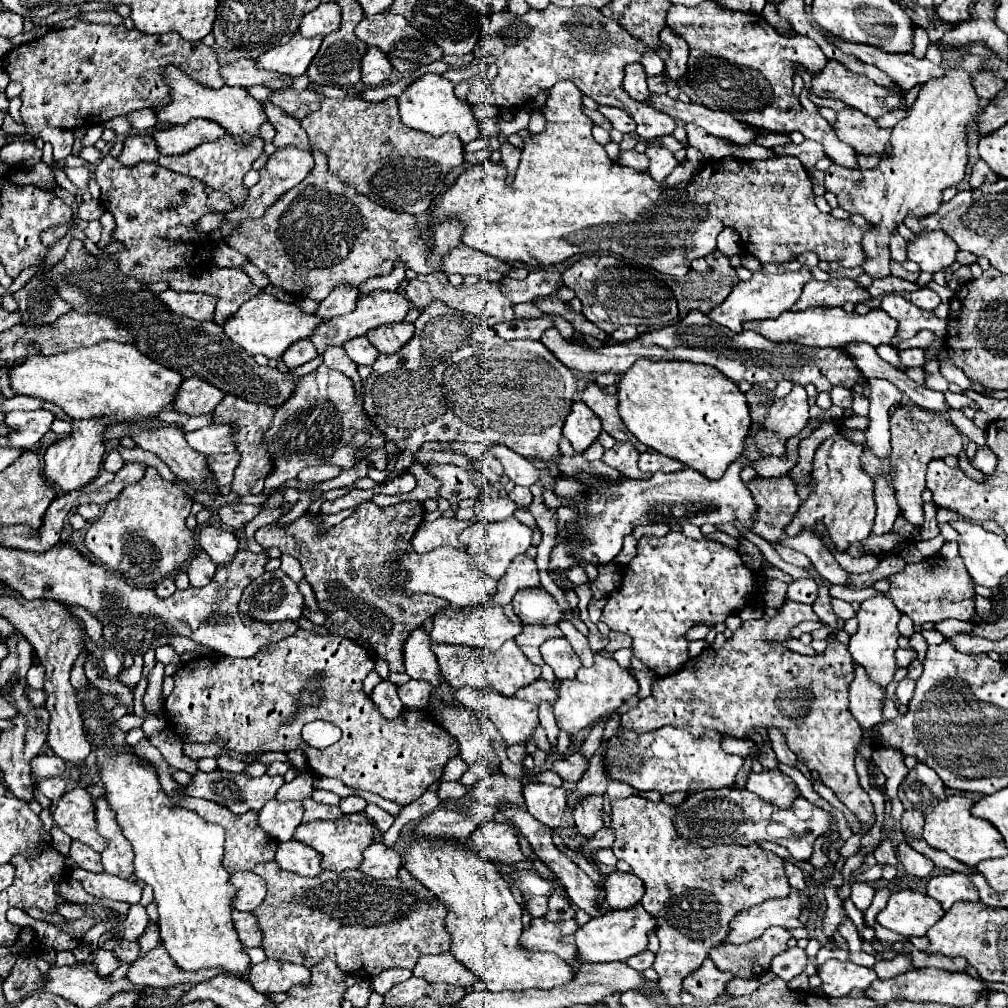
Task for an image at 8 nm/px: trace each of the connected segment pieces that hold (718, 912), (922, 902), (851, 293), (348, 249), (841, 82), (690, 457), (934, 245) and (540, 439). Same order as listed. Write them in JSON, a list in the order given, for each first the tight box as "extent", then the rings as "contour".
[{"extent":[611,795,791,1007],"contour":[[[633,795],[625,799],[615,799],[611,807],[613,807],[611,829],[615,831],[615,841],[611,849],[617,859],[631,865],[633,873],[641,877],[645,885],[641,903],[645,911],[651,915],[657,915],[657,921],[659,921],[657,937],[661,941],[661,947],[653,963],[653,969],[659,975],[657,987],[665,997],[665,1005],[677,1007],[681,1005],[681,997],[679,997],[679,993],[683,991],[681,979],[685,979],[705,961],[705,957],[709,955],[709,949],[715,947],[715,943],[721,943],[725,939],[725,935],[729,933],[729,921],[741,909],[763,903],[767,899],[783,899],[785,895],[789,895],[791,887],[783,869],[783,861],[775,853],[765,851],[759,845],[749,845],[749,847],[717,845],[711,849],[703,849],[683,841],[673,827],[673,817],[677,815],[675,805],[655,803],[639,795]]]},{"extent":[877,889,943,937],"contour":[[[903,889],[889,897],[887,907],[877,915],[881,927],[903,937],[923,937],[943,917],[943,907],[929,895]]]},{"extent":[789,279,867,311],"contour":[[[829,279],[825,283],[821,281],[809,281],[803,287],[801,299],[789,309],[789,311],[805,311],[809,307],[843,307],[845,303],[863,303],[867,299],[867,291],[863,287],[859,287],[853,279]]]},{"extent":[227,103,511,301],"contour":[[[271,103],[263,105],[269,123],[277,129],[273,139],[277,147],[293,145],[297,149],[311,151],[313,159],[319,159],[315,161],[305,181],[301,181],[275,205],[271,205],[261,219],[243,221],[241,229],[227,241],[229,247],[247,255],[253,265],[265,271],[273,285],[279,285],[301,299],[309,297],[321,301],[341,283],[359,287],[369,277],[389,275],[397,261],[401,261],[405,269],[411,269],[417,275],[431,275],[441,271],[445,275],[459,273],[483,277],[491,269],[501,271],[503,275],[509,273],[511,267],[499,259],[469,247],[457,247],[449,251],[449,255],[441,259],[441,267],[429,265],[431,245],[427,243],[415,215],[385,209],[337,179],[337,175],[329,173],[327,155],[309,143],[309,137],[305,135],[305,129],[299,125],[299,121]]]},{"extent":[811,61,907,119],"contour":[[[829,61],[821,73],[813,75],[813,85],[815,87],[811,87],[811,93],[815,97],[833,97],[833,99],[839,99],[845,105],[863,111],[871,119],[879,119],[879,117],[883,117],[885,113],[889,113],[893,109],[905,109],[907,107],[903,93],[899,93],[895,89],[881,87],[881,85],[873,83],[871,79],[867,79],[865,75],[857,75],[857,73],[849,71],[845,65],[837,63],[837,61]]]},{"extent":[619,359,751,479],"contour":[[[639,359],[619,381],[619,413],[627,429],[647,447],[661,455],[673,457],[687,467],[701,471],[707,479],[721,479],[727,467],[745,451],[745,435],[749,435],[751,415],[745,395],[737,383],[721,375],[715,367],[697,365],[689,361],[649,361]]]},{"extent":[907,231,957,275],"contour":[[[931,231],[919,235],[917,241],[907,245],[907,259],[919,263],[921,271],[935,275],[957,261],[957,251],[957,243],[953,243],[943,231]]]},{"extent":[365,303,575,475],"contour":[[[431,303],[415,321],[413,339],[395,355],[379,355],[373,363],[373,373],[365,387],[365,411],[367,415],[385,431],[387,439],[393,439],[401,447],[401,457],[397,459],[394,471],[403,473],[414,463],[413,453],[425,441],[463,441],[481,443],[493,441],[503,443],[523,457],[537,457],[547,463],[547,467],[557,475],[559,469],[553,463],[559,451],[561,429],[565,417],[573,405],[575,377],[547,347],[539,341],[501,341],[497,333],[485,327],[473,315],[449,309],[445,303]]]}]

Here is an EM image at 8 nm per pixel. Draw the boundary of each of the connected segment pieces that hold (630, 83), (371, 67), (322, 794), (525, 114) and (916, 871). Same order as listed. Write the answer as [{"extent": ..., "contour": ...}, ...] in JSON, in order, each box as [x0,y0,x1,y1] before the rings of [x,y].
[{"extent":[623,63,649,101],"contour":[[[631,63],[625,67],[625,77],[623,77],[623,89],[635,99],[635,101],[645,101],[649,97],[647,89],[647,73],[641,63]]]},{"extent":[361,47,393,87],"contour":[[[367,47],[365,57],[361,59],[361,81],[367,87],[375,87],[383,83],[391,75],[393,67],[387,55],[379,47]]]},{"extent":[311,789,341,805],"contour":[[[315,789],[313,795],[311,795],[317,803],[325,803],[325,805],[339,805],[341,803],[341,797],[331,793],[331,791],[323,791],[323,789]]]},{"extent":[500,107,532,136],"contour":[[[525,107],[524,109],[520,109],[519,113],[515,114],[512,121],[500,122],[500,131],[506,136],[509,136],[513,133],[527,129],[531,115],[532,113],[529,108]]]},{"extent":[897,841,933,879],"contour":[[[905,841],[899,843],[899,847],[897,847],[897,857],[899,857],[899,861],[903,863],[905,871],[907,871],[909,875],[913,875],[913,877],[923,879],[923,877],[927,877],[927,875],[933,871],[933,863],[931,863],[929,859],[925,859],[925,855],[917,853],[915,849],[911,849]]]}]

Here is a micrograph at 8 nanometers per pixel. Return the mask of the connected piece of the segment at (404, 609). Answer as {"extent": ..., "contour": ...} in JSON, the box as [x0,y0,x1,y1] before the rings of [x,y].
{"extent":[255,501,449,673],"contour":[[[373,501],[361,503],[355,515],[339,525],[319,533],[313,515],[303,515],[289,525],[269,525],[255,533],[255,541],[269,549],[277,547],[299,559],[305,579],[313,585],[317,605],[327,613],[325,629],[333,635],[353,639],[369,651],[373,659],[387,661],[389,669],[403,673],[403,645],[413,629],[433,617],[449,601],[435,595],[391,595],[383,587],[389,585],[403,551],[413,551],[411,539],[425,517],[421,501],[403,501],[391,507],[377,507]]]}

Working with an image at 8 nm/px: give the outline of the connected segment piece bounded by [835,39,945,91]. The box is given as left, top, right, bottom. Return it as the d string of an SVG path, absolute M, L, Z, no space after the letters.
M835 39L835 43L843 53L851 53L851 55L859 57L863 63L875 65L877 69L887 73L891 77L891 81L897 87L901 87L903 91L909 91L917 85L925 85L929 79L945 77L943 67L935 65L927 59L917 59L913 55L891 55L877 47L849 43L843 39Z

